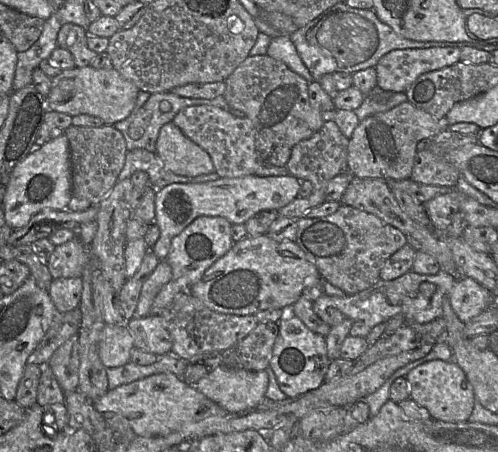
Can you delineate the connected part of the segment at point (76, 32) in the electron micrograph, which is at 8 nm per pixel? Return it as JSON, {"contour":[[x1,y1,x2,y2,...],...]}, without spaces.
{"contour":[[73,23,61,26,57,44,73,55,76,67,90,66,91,61,98,55,87,46,87,31]]}

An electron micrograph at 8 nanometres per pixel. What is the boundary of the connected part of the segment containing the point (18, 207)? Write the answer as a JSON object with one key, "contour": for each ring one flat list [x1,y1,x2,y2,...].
{"contour":[[65,134,32,150,11,169,3,199,4,218,12,229,25,226,33,215,43,210,67,209,72,194,72,170,69,140]]}

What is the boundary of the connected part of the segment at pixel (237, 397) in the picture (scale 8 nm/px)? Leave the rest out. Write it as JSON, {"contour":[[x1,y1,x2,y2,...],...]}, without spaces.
{"contour":[[221,364,192,386,224,410,239,413,259,405,268,387,268,374]]}

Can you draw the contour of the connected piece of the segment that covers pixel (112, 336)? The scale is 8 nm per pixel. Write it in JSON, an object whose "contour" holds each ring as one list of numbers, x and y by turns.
{"contour":[[126,323,105,324,99,338,98,350,101,362,106,368,123,366,131,359,134,340]]}

